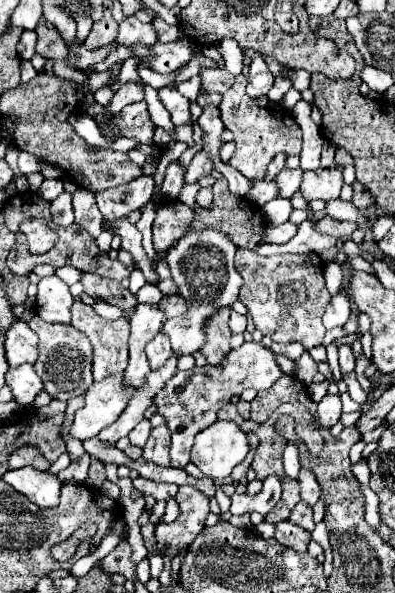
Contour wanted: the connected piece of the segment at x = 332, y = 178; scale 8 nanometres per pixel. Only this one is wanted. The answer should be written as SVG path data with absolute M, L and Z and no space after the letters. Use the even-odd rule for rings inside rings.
M335 167L303 171L301 195L305 197L305 201L337 199L341 187L343 187L343 179L341 179L341 173Z

